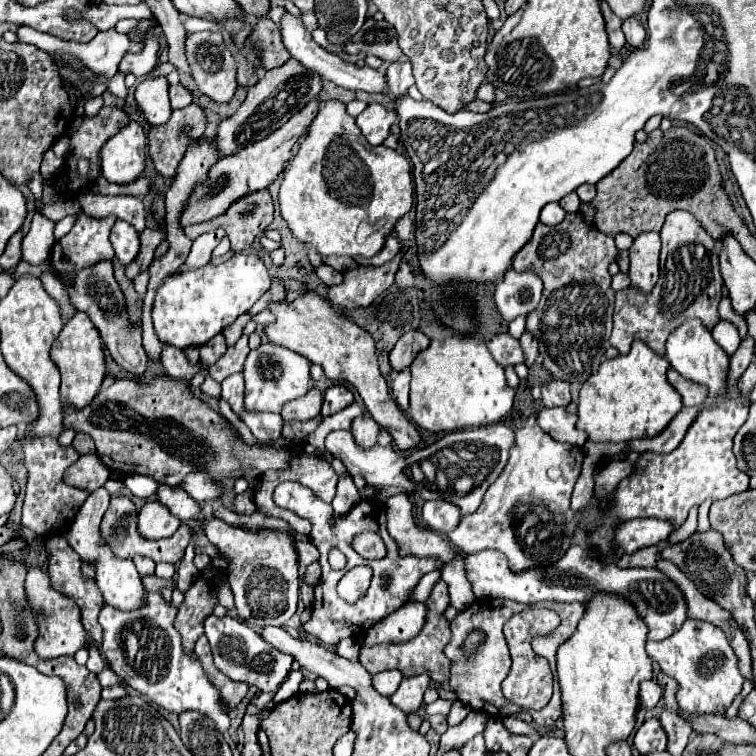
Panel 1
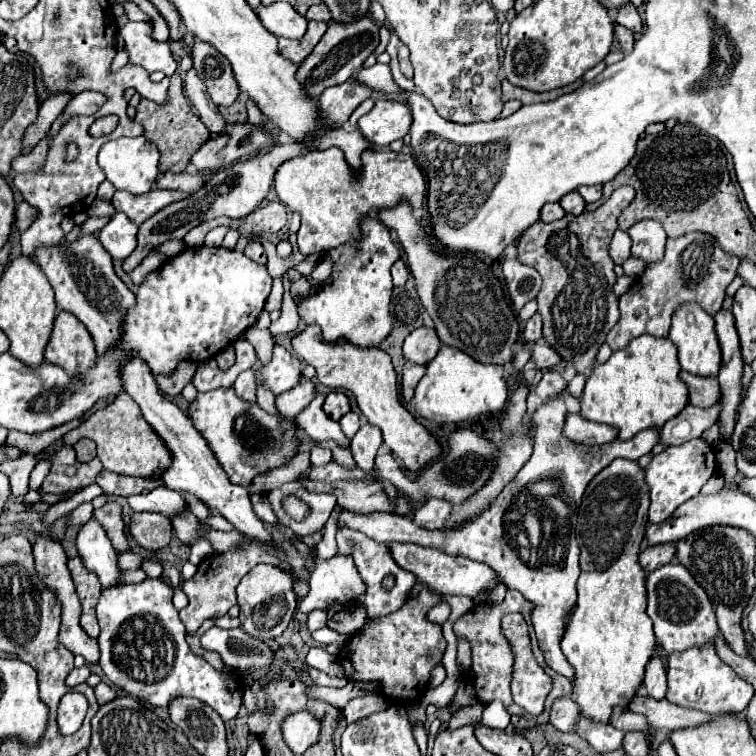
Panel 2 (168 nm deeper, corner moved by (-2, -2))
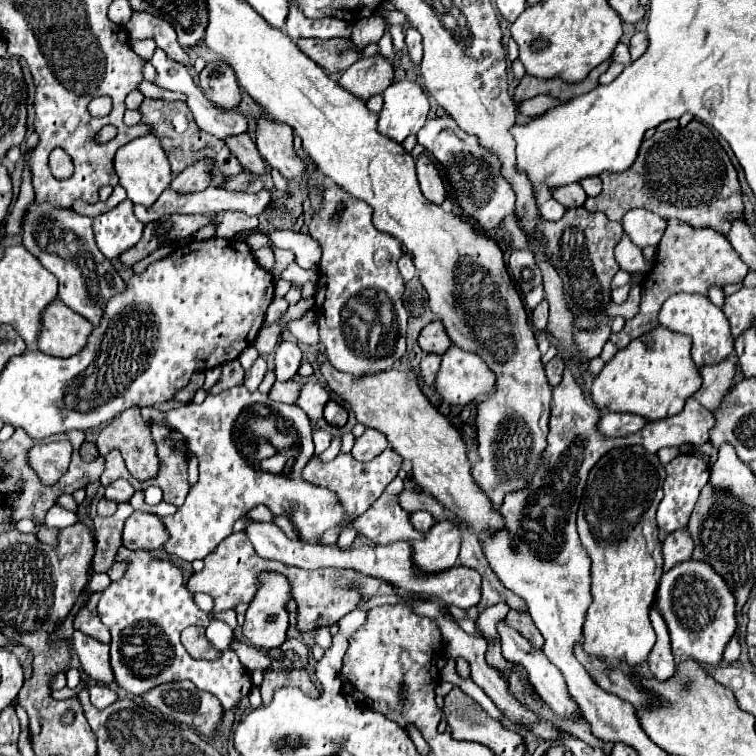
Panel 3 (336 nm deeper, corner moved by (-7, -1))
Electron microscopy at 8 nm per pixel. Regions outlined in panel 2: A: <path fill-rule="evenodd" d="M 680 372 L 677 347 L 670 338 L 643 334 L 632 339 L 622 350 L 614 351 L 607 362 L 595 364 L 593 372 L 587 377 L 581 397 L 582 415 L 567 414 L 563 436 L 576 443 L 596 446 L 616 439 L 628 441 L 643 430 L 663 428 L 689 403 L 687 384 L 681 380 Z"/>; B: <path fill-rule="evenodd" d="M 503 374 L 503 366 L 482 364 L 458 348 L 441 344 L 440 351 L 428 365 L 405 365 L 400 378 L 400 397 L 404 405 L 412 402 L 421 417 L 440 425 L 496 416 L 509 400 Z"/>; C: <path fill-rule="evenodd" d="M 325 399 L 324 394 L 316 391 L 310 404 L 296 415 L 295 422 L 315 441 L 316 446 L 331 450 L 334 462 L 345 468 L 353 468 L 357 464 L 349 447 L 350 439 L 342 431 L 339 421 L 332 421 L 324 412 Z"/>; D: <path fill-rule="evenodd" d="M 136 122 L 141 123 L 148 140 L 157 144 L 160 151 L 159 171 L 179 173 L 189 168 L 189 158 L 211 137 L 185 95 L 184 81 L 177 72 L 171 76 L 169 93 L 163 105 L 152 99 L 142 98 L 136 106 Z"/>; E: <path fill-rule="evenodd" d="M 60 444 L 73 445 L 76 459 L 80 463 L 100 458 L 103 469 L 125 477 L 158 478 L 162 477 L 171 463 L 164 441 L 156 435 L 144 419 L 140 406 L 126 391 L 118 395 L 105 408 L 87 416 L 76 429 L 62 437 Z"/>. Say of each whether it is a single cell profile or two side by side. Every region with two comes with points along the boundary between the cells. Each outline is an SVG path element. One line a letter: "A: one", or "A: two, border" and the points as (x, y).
A: two, border (581, 416), (601, 424), (611, 425), (617, 431), (617, 438)
B: two, border (425, 365), (424, 373), (415, 386), (412, 401)
C: two, border (315, 442), (323, 439), (332, 439), (338, 444), (348, 446)
D: one
E: two, border (73, 445), (83, 437), (87, 437), (95, 444), (97, 456)

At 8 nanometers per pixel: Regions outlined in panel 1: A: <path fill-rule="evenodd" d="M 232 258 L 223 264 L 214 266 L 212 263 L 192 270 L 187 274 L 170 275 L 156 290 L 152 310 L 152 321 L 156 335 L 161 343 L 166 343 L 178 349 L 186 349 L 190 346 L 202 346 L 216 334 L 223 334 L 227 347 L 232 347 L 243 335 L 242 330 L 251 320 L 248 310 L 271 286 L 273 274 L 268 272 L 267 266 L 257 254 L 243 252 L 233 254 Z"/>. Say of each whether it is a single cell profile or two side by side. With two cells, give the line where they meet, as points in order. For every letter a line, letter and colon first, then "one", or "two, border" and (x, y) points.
A: two, border (247, 313), (244, 312), (239, 315), (220, 332)

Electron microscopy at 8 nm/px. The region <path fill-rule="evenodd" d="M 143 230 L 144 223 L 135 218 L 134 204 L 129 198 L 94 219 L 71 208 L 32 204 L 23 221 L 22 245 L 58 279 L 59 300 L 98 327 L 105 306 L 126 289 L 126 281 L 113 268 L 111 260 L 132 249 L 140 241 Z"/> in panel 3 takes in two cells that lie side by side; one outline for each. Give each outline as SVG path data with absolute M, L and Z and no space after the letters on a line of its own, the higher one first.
M129 198L93 220L97 248L109 260L116 260L132 249L140 241L143 230L144 223L135 218L134 204Z
M32 204L23 221L23 247L32 253L58 279L58 298L94 327L100 325L105 306L113 296L126 289L126 281L113 268L100 249L93 231L93 218L75 213L73 209L54 205Z

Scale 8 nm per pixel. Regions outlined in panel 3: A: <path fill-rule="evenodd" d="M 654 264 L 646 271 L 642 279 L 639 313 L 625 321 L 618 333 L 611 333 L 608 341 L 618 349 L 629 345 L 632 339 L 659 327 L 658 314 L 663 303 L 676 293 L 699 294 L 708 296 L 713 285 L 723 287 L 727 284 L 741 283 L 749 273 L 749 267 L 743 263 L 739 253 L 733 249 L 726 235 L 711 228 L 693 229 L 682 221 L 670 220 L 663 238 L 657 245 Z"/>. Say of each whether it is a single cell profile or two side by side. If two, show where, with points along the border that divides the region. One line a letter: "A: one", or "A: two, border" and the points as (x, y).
A: one

